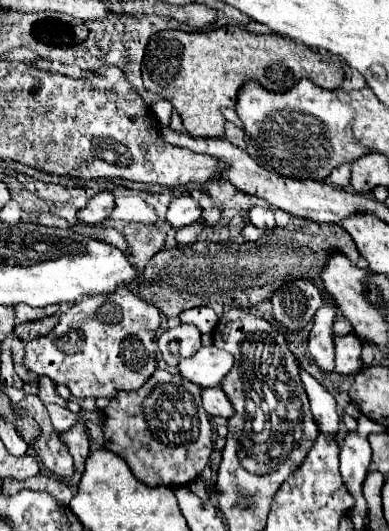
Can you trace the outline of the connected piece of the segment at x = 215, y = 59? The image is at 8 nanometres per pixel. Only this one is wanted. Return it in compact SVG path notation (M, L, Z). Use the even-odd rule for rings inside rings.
M228 25L220 27L210 33L182 33L182 31L160 31L154 35L146 47L146 57L144 57L144 87L162 99L168 99L180 113L184 129L190 137L202 137L202 139L212 139L212 137L222 137L224 135L224 125L226 119L220 113L222 107L232 107L236 105L238 91L246 81L256 81L264 89L272 93L286 93L290 91L300 79L310 79L316 85L324 89L338 89L344 81L344 69L342 63L336 55L326 55L320 51L314 51L302 43L296 43L292 39L280 37L280 35L254 35L238 25Z

